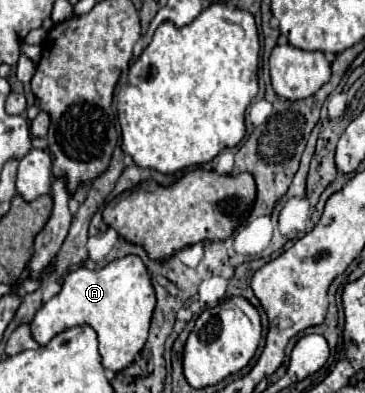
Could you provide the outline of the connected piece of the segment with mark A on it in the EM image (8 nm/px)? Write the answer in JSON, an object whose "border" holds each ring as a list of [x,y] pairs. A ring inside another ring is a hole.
{"border":[[[137,255],[115,259],[103,269],[79,267],[65,277],[63,289],[49,299],[31,321],[31,335],[39,345],[47,345],[55,335],[77,327],[91,325],[99,339],[103,367],[123,371],[147,341],[149,321],[155,307],[155,291],[143,261]]]}

